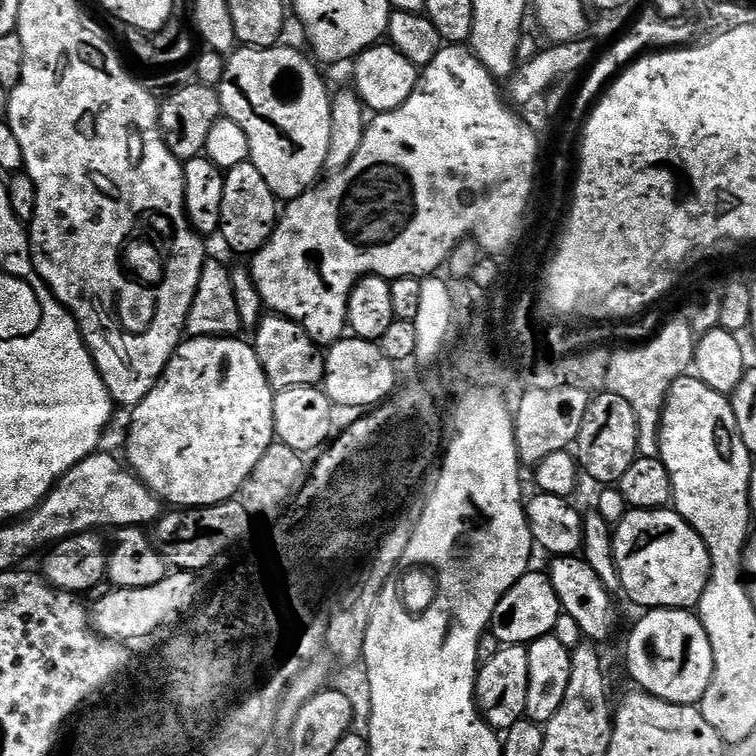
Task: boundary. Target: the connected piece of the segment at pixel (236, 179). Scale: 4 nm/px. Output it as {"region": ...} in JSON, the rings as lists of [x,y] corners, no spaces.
{"region":[[[249,162],[225,171],[219,239],[224,239],[238,255],[245,258],[251,257],[259,252],[261,246],[271,238],[272,232],[276,229],[277,219],[276,195],[272,193],[270,186],[266,186],[266,178],[258,174],[258,166]]]}

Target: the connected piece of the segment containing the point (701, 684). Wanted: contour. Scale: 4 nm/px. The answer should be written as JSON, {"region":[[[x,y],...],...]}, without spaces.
{"region":[[[653,608],[645,611],[644,616],[632,628],[628,636],[628,672],[637,689],[649,692],[660,700],[675,704],[699,705],[712,684],[715,674],[714,652],[711,649],[710,638],[703,629],[697,613],[682,608]]]}

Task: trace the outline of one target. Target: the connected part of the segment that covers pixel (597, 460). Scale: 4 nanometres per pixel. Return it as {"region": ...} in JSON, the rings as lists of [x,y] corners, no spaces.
{"region":[[[607,390],[601,393],[601,396],[593,395],[588,401],[586,418],[582,418],[582,430],[578,430],[574,445],[574,455],[587,479],[589,476],[597,480],[600,486],[616,486],[638,455],[638,421],[634,419],[633,408],[618,398],[618,394]]]}

